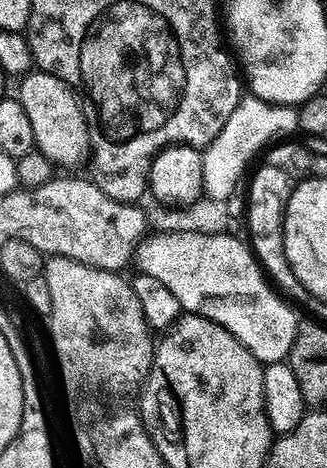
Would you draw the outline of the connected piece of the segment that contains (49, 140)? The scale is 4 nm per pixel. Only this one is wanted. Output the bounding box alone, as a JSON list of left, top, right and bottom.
[16,71,88,167]

